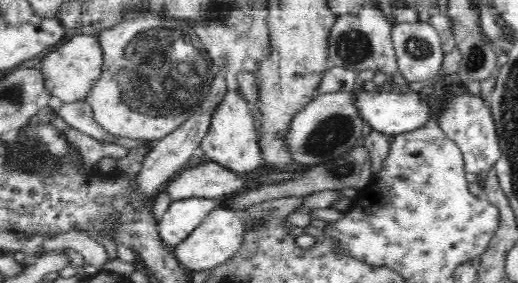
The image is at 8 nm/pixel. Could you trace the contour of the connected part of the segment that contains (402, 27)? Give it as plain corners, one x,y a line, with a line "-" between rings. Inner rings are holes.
398,23
391,31
397,67
408,82
434,78
440,71
445,51
441,35
430,23

